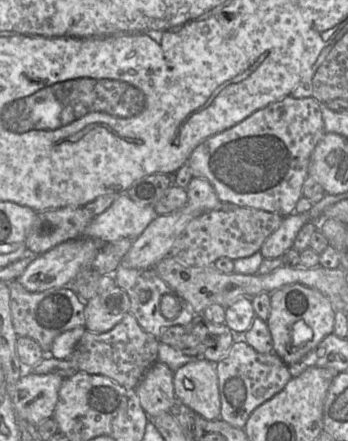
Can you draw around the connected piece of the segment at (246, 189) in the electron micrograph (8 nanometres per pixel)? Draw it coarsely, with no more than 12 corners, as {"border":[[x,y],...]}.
{"border":[[289,95],[187,160],[221,204],[292,214],[326,134]]}

